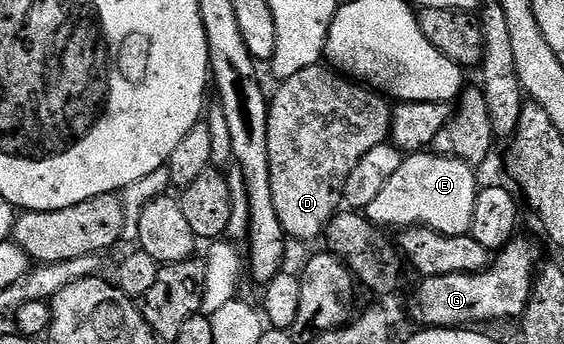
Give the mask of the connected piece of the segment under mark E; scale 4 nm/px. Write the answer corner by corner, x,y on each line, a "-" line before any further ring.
421,151
403,158
400,168
391,176
384,189
374,198
366,210
366,216
377,227
400,225
399,227
420,226
433,229
447,237
463,237
471,234
472,220
476,218
477,170
453,157
442,157
435,151

